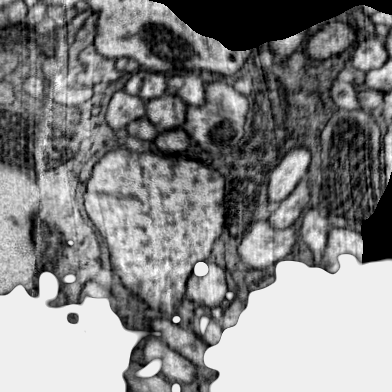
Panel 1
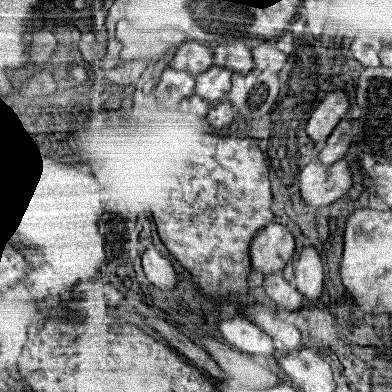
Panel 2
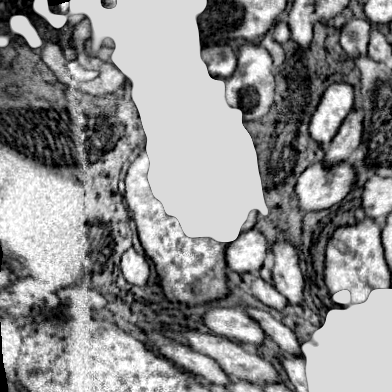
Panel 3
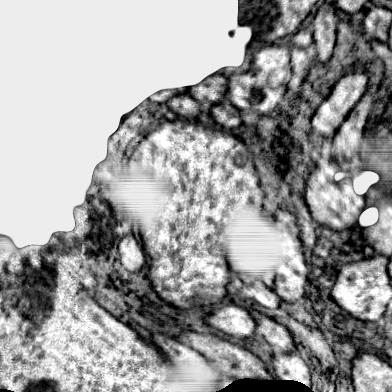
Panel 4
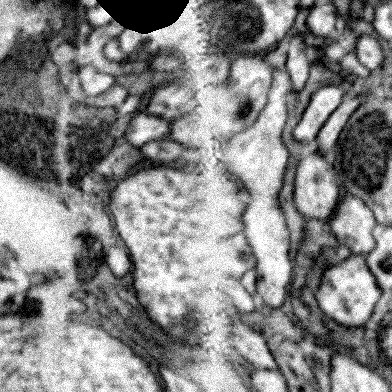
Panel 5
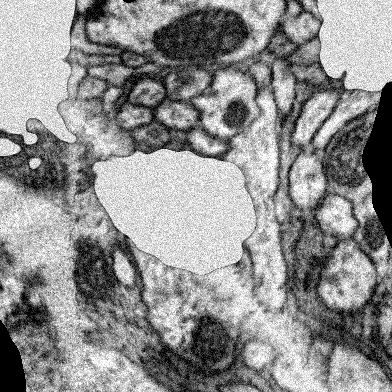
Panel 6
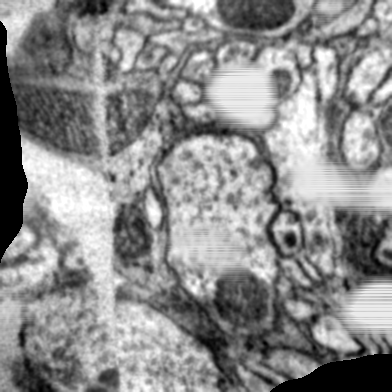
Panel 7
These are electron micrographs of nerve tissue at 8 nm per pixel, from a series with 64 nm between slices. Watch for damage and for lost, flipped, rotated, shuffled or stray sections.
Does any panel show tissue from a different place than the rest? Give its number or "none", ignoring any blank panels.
none

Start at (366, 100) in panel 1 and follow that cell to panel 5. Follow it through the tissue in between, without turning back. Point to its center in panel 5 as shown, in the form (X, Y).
(369, 51)

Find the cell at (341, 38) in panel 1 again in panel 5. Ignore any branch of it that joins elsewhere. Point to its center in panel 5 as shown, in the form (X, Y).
(322, 23)

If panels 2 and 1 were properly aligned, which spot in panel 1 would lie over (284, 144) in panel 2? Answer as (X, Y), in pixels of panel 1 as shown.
(245, 191)

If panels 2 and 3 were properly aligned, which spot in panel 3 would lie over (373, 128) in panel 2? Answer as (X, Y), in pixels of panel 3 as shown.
(377, 135)

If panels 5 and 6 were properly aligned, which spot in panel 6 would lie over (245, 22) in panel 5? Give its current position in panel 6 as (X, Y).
(219, 34)

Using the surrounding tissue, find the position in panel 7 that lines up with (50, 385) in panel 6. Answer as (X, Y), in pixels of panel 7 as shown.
(86, 348)

